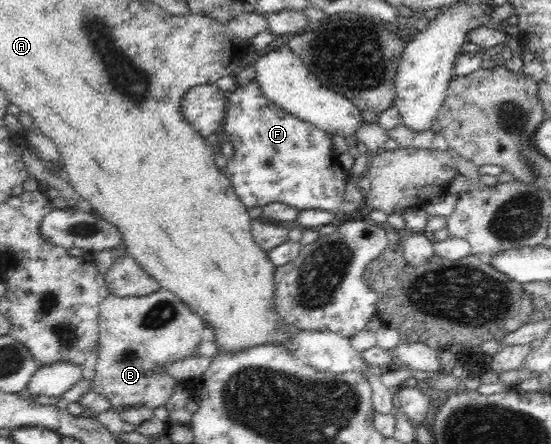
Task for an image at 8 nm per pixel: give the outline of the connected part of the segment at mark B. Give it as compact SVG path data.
M160 288L157 292L148 295L133 295L118 297L113 293L107 295L100 304L99 336L96 358L92 362L96 375L91 379L93 392L111 401L111 410L120 412L132 406L145 405L155 410L165 406L177 383L160 370L176 360L195 355L201 343L201 334L205 322L197 316L183 299L171 291Z

